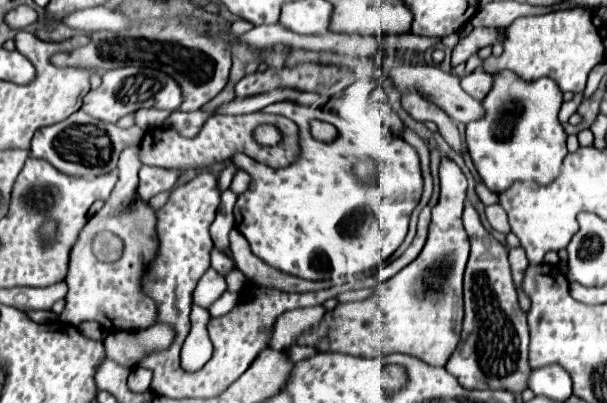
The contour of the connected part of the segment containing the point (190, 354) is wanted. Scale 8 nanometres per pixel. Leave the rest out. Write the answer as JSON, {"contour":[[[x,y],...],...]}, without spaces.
{"contour":[[[192,306],[190,320],[192,320],[192,330],[182,346],[180,359],[184,370],[194,372],[202,368],[211,358],[213,345],[206,332],[208,322],[210,322],[208,310],[200,306]]]}

